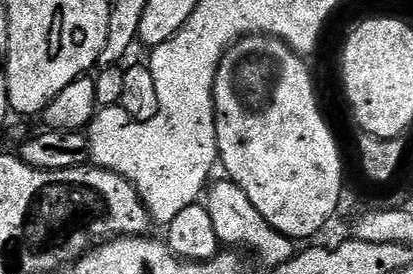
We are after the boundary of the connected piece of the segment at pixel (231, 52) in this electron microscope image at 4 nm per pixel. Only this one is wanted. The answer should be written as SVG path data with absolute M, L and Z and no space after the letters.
M244 36L226 49L226 57L220 62L216 82L214 83L214 121L216 122L216 138L218 139L218 158L221 167L226 167L225 175L248 194L248 202L260 210L260 214L277 232L284 234L291 241L306 240L314 236L334 216L338 203L342 200L342 182L344 183L343 149L330 129L328 121L322 117L322 108L318 105L318 96L314 93L314 76L305 59L288 47L283 40L275 36Z

